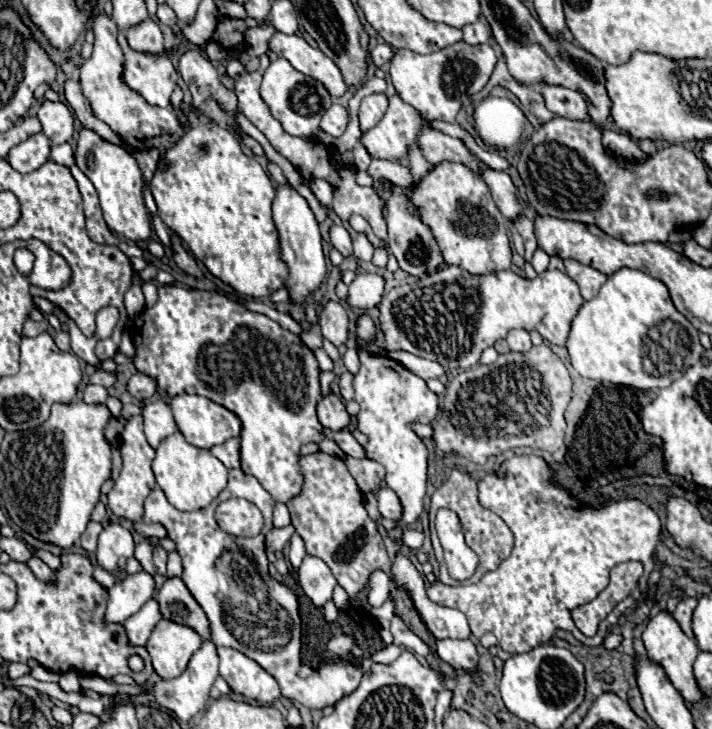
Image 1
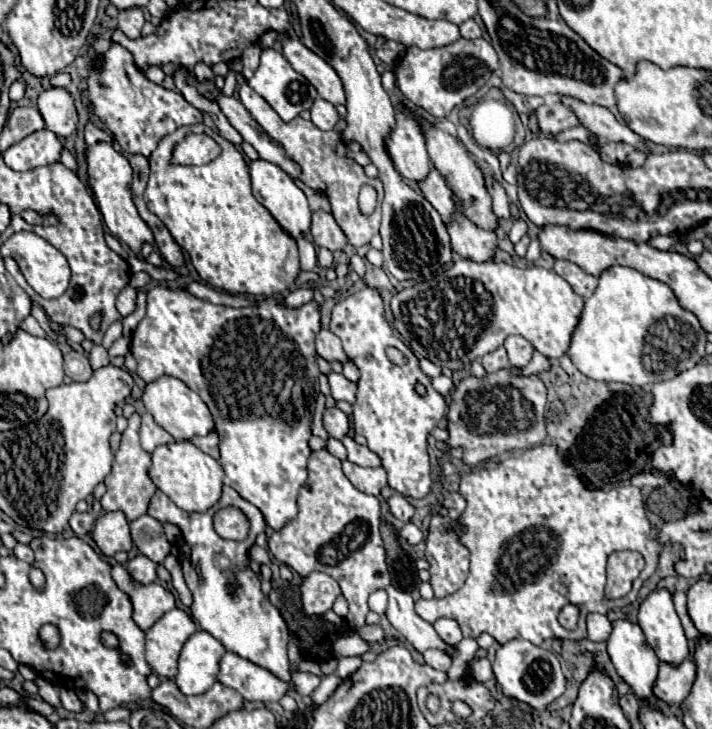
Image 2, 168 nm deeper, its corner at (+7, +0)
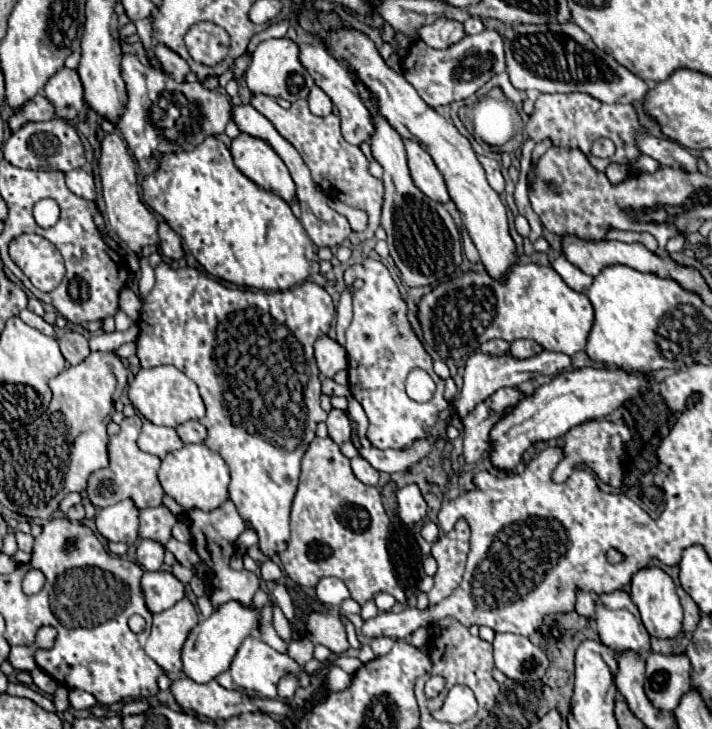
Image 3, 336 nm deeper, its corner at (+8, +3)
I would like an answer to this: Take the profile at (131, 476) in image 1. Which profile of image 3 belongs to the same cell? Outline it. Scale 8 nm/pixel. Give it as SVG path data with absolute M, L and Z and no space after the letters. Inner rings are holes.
M138 415L124 419L120 423L120 433L110 437L110 465L106 469L100 469L96 473L92 473L90 481L88 481L88 497L92 501L92 505L96 507L110 507L122 499L132 499L134 505L138 509L146 509L146 507L158 507L164 495L162 485L158 483L158 467L160 467L160 459L144 453L138 449L136 439L140 435L140 427L142 427L142 419Z

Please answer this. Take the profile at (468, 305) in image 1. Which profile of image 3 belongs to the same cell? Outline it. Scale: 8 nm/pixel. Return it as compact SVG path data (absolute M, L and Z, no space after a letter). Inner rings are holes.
M516 263L508 269L504 281L490 277L486 271L464 271L462 275L440 283L420 299L416 317L424 333L422 337L424 347L430 355L438 353L440 359L444 361L446 359L462 361L468 359L472 353L480 351L480 345L490 339L504 339L508 343L516 339L532 339L548 351L574 355L582 351L586 345L586 337L594 321L594 311L588 297L584 293L570 289L552 267L544 267L536 263L528 263L528 265Z

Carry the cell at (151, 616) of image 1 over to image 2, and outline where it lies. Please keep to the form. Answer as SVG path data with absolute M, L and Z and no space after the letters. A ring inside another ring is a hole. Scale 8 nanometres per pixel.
M115 564L111 570L115 584L133 602L133 620L141 630L149 630L165 612L175 608L175 596L167 588L155 584L137 584L125 566Z

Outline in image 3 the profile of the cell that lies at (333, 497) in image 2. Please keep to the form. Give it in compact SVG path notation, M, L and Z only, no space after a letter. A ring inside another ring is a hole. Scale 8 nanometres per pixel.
M316 437L302 457L302 475L292 503L290 525L292 535L278 557L288 577L298 585L316 587L322 577L332 575L344 581L350 597L360 605L382 591L390 593L402 605L408 603L406 593L394 577L386 549L388 515L382 505L382 495L376 487L364 485L354 477L350 459L342 455L330 437Z

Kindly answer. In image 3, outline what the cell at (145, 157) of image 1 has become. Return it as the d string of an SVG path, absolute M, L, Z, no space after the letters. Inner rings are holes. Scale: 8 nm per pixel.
M160 221L160 225L158 225L158 233L160 233L160 249L162 249L162 253L166 257L170 257L170 259L182 259L184 251L182 251L180 237L164 221Z

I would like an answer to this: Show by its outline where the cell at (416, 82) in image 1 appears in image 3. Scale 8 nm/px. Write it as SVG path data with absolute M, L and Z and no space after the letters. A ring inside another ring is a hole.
M488 29L478 35L466 35L464 39L446 49L432 49L424 41L416 41L402 59L404 79L434 109L474 95L476 89L480 89L492 75L502 73L504 69L506 63L504 63L502 37L496 31Z

